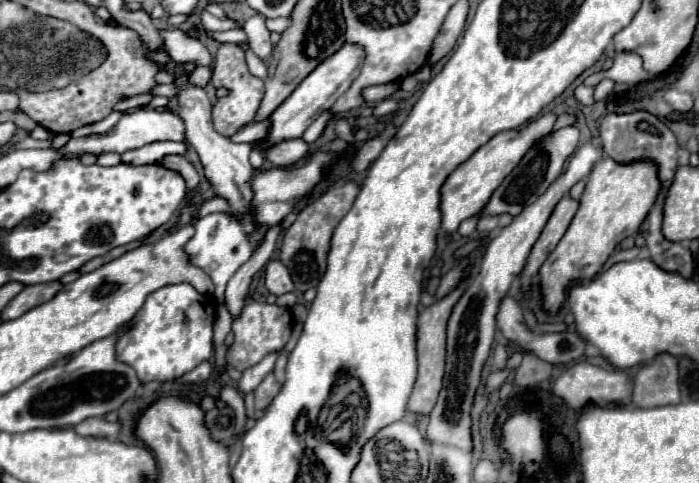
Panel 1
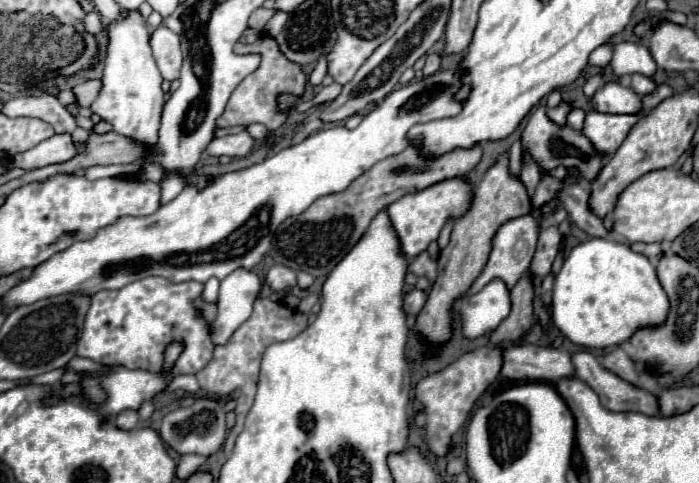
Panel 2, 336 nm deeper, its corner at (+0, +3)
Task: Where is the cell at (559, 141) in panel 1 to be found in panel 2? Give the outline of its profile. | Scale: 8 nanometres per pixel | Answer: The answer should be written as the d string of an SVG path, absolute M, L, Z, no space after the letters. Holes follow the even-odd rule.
M539 105L529 121L527 127L521 133L521 149L523 149L523 157L531 157L531 161L541 169L541 171L553 171L557 165L563 167L579 167L579 179L595 179L599 169L605 165L605 157L599 155L593 145L589 143L589 139L583 135L583 131L573 129L571 125L557 125L549 119L547 115L547 107Z

